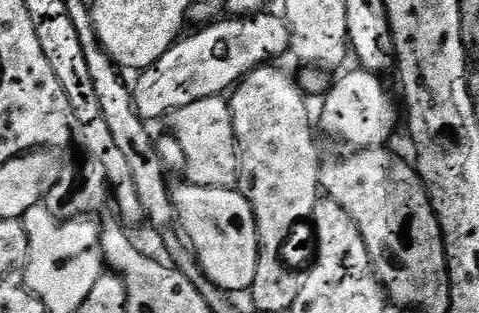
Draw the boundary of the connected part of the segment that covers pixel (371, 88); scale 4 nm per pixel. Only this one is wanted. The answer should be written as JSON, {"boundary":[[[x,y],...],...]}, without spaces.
{"boundary":[[[355,67],[355,72],[343,71],[342,77],[335,79],[330,85],[322,104],[322,128],[334,140],[347,144],[347,149],[380,148],[389,145],[390,135],[394,132],[398,120],[400,124],[400,108],[390,97],[386,84],[377,72],[367,72],[365,68]]]}

